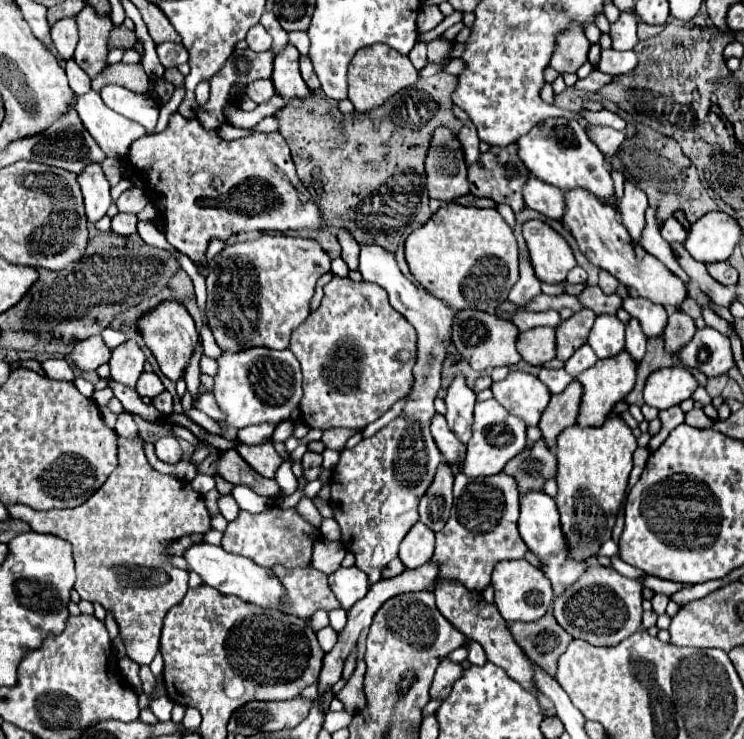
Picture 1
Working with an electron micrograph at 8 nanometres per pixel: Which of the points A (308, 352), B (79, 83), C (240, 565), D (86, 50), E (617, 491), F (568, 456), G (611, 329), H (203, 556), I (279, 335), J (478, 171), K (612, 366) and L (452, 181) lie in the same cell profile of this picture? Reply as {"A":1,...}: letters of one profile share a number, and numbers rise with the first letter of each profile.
{"A":1,"B":2,"C":3,"D":4,"E":5,"F":5,"G":6,"H":3,"I":7,"J":8,"K":9,"L":10}

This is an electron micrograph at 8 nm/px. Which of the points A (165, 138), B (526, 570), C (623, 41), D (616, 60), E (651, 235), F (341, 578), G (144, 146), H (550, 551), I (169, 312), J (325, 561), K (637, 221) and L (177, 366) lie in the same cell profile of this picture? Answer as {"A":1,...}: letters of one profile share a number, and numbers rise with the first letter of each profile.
{"A":1,"B":2,"C":3,"D":4,"E":5,"F":6,"G":1,"H":7,"I":8,"J":9,"K":10,"L":8}

